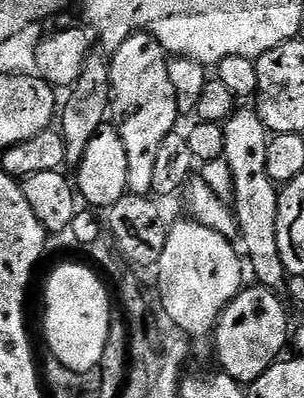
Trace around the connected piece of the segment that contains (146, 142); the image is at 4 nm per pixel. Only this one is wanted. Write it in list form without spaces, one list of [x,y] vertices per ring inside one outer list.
[[[134,33],[121,43],[110,54],[110,77],[111,77],[111,100],[117,106],[123,105],[127,114],[123,117],[123,122],[117,125],[121,139],[125,143],[125,155],[129,159],[129,179],[127,180],[127,192],[136,193],[142,197],[148,196],[153,187],[153,162],[157,159],[157,154],[165,135],[176,132],[178,121],[181,116],[178,111],[177,99],[172,83],[169,81],[169,71],[167,70],[169,54],[161,47],[161,43],[151,33]]]

